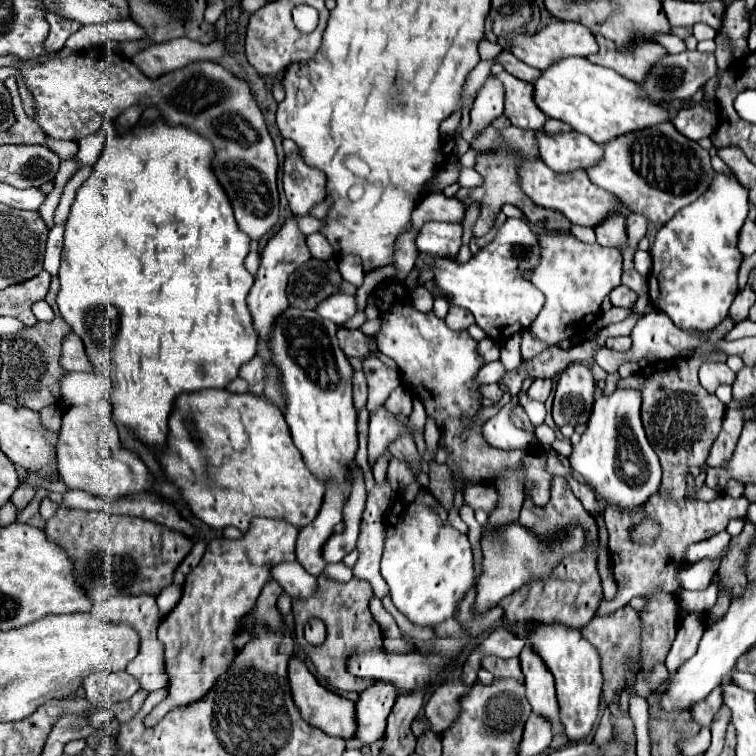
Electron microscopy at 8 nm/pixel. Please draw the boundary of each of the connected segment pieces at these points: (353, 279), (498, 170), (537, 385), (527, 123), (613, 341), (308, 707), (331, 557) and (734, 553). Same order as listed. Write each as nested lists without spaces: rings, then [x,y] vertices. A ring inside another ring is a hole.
[[[354,254],[342,255],[338,264],[342,278],[346,280],[346,282],[354,284],[356,288],[360,288],[362,282],[364,282],[364,270],[360,258]]]
[[[494,152],[494,154],[480,154],[480,156],[476,158],[474,170],[482,176],[482,180],[484,180],[482,186],[478,186],[478,188],[460,188],[458,194],[456,194],[456,198],[464,204],[466,210],[468,210],[472,204],[478,204],[478,206],[480,206],[478,220],[476,220],[474,226],[472,226],[472,234],[474,234],[476,238],[484,236],[484,234],[490,230],[494,216],[500,212],[500,208],[502,208],[504,204],[514,204],[514,206],[520,208],[528,218],[534,216],[532,220],[536,222],[536,208],[538,208],[538,206],[520,190],[518,180],[516,180],[516,156],[510,158],[510,156],[498,154],[498,152]]]
[[[536,378],[536,380],[532,382],[532,386],[528,388],[528,396],[534,398],[534,400],[544,402],[544,400],[548,398],[550,390],[552,390],[552,380],[550,380],[550,378]]]
[[[500,72],[496,74],[496,78],[504,86],[504,98],[506,98],[504,116],[518,128],[540,130],[546,122],[546,116],[538,110],[538,106],[532,100],[532,84],[516,80],[508,72]]]
[[[618,336],[618,338],[608,338],[606,340],[606,346],[616,350],[616,352],[626,352],[630,346],[632,346],[632,340],[630,336]]]
[[[298,656],[290,658],[288,680],[290,680],[290,690],[292,690],[292,700],[294,700],[296,708],[302,712],[302,718],[308,724],[320,728],[322,732],[326,732],[330,736],[340,736],[340,738],[352,738],[354,736],[354,730],[356,730],[356,708],[354,708],[352,700],[342,698],[342,696],[326,690],[324,686],[320,686],[318,680],[310,674],[306,664]]]
[[[348,514],[344,518],[346,528],[340,534],[332,534],[328,544],[324,544],[324,560],[326,562],[340,562],[348,552],[356,548],[358,528],[360,528],[360,514]]]
[[[746,522],[744,530],[732,538],[730,544],[730,552],[728,556],[722,560],[720,564],[720,586],[728,588],[732,592],[732,596],[742,594],[744,584],[746,584],[746,576],[744,576],[744,548],[748,546],[748,542],[754,536],[754,524]]]

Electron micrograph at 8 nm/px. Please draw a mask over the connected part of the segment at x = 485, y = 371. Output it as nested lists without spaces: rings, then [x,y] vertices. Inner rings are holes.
[[[500,362],[496,364],[484,364],[478,374],[474,376],[474,382],[476,384],[492,384],[492,382],[498,382],[502,376],[504,376],[504,366]]]

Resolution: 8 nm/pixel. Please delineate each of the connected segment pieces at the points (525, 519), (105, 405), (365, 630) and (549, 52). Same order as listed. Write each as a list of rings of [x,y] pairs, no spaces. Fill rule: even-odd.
[[[556,476],[552,480],[550,502],[544,508],[540,508],[540,506],[532,504],[532,498],[526,498],[518,520],[520,520],[520,524],[528,526],[534,534],[538,532],[540,536],[544,536],[544,534],[548,536],[548,532],[552,534],[572,520],[580,520],[586,526],[586,530],[598,530],[594,518],[584,510],[584,506],[572,494],[572,490],[568,488],[568,484],[562,476]]]
[[[104,397],[98,402],[92,402],[92,404],[76,404],[76,406],[64,406],[62,402],[59,403],[63,406],[62,413],[62,428],[60,428],[60,436],[58,436],[58,444],[56,444],[56,464],[58,464],[58,474],[60,474],[60,480],[68,486],[68,488],[74,488],[74,490],[86,490],[94,496],[102,496],[106,500],[116,500],[118,496],[124,496],[124,494],[132,494],[132,492],[144,492],[150,488],[150,474],[148,474],[148,468],[144,466],[144,462],[132,454],[130,450],[118,450],[116,454],[107,445],[107,433],[111,431],[117,431],[114,423],[112,422],[112,406],[109,403],[108,398]]]
[[[318,576],[316,594],[312,594],[310,598],[292,598],[292,612],[294,612],[294,620],[296,620],[296,640],[304,648],[306,656],[312,660],[316,672],[320,676],[324,676],[338,690],[362,692],[364,688],[368,688],[372,684],[372,680],[356,678],[356,676],[348,674],[348,670],[346,670],[346,662],[352,652],[364,652],[374,646],[382,646],[382,632],[368,610],[370,598],[372,598],[372,586],[366,580],[352,578],[350,582],[336,582],[326,576]],[[314,616],[320,618],[328,628],[326,640],[318,646],[306,642],[306,638],[304,638],[304,624],[308,618],[314,618]]]
[[[552,20],[548,26],[544,26],[542,30],[538,30],[536,34],[514,34],[512,42],[510,42],[510,52],[526,62],[532,68],[544,70],[548,68],[554,60],[558,58],[566,58],[566,56],[588,56],[598,52],[598,44],[594,40],[594,34],[584,28],[582,24],[576,22],[562,22],[562,20]]]

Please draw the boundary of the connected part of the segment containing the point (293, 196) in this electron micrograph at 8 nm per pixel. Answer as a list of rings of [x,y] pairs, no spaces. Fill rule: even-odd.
[[[296,154],[286,156],[282,182],[290,210],[298,216],[308,216],[310,210],[326,198],[326,176],[320,170],[306,166]]]

